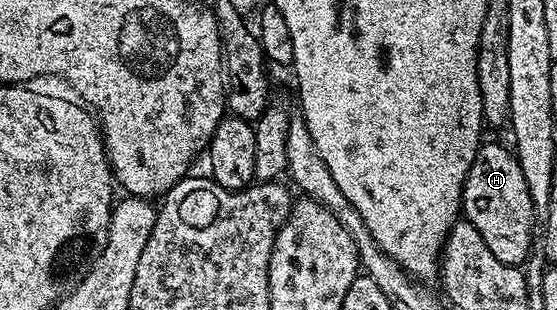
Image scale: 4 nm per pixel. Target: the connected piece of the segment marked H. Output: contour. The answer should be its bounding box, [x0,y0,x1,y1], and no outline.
[462,142,537,265]

